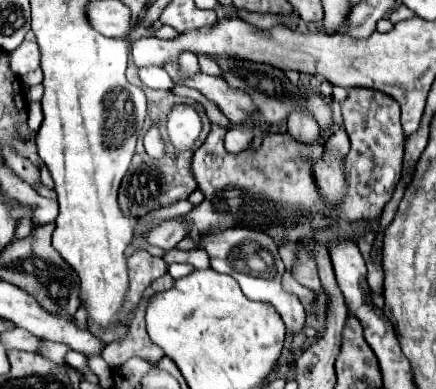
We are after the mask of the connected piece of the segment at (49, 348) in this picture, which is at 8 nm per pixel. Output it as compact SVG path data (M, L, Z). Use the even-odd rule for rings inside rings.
M44 342L44 350L40 352L44 358L48 358L48 360L54 360L54 362L64 362L64 354L68 352L70 348L68 346L64 346L64 344L56 344L56 342Z

